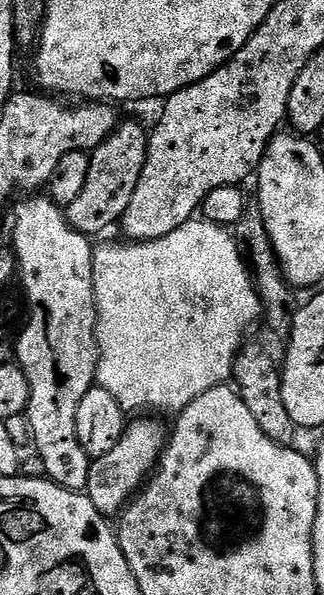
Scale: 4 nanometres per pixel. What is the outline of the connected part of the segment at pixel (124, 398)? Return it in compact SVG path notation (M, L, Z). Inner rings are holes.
M192 219L187 221L181 227L177 227L177 231L169 231L169 235L165 235L161 239L156 241L137 241L134 243L122 243L123 245L118 245L117 242L111 241L108 245L98 245L94 246L93 252L95 258L93 259L93 287L95 288L95 306L97 307L97 327L95 328L95 334L97 335L97 343L99 344L99 371L97 374L97 385L98 388L109 391L109 395L113 395L113 399L117 399L117 403L121 408L123 408L124 414L127 415L139 415L142 409L152 409L152 414L163 415L159 413L171 412L171 415L178 415L183 412L185 407L189 407L189 403L193 403L193 399L197 399L201 395L205 395L205 391L209 391L213 387L224 384L232 376L233 366L236 357L239 356L240 349L243 348L245 344L245 338L243 336L247 333L247 325L251 325L260 320L260 307L257 297L257 291L251 283L251 275L248 273L248 264L245 260L244 254L241 252L237 241L234 236L224 226L214 225L208 221L202 219Z

